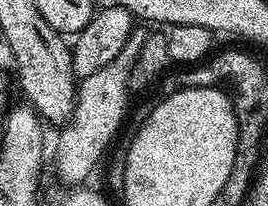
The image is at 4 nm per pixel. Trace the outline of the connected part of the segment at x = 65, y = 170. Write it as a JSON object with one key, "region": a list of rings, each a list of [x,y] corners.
{"region":[[[142,28],[135,30],[128,36],[128,44],[124,44],[122,51],[117,54],[100,72],[92,72],[92,76],[81,79],[77,83],[78,101],[74,103],[74,114],[70,121],[61,127],[62,135],[58,138],[58,147],[52,150],[52,166],[58,169],[58,178],[70,188],[78,188],[94,174],[94,169],[102,162],[106,149],[114,142],[122,121],[127,120],[131,109],[130,73],[132,64],[140,56],[140,48],[144,48],[147,31]]]}

